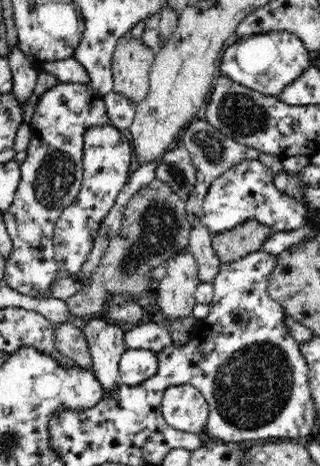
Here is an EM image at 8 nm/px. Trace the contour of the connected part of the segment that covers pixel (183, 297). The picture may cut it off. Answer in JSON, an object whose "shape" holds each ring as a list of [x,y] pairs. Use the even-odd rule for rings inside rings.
{"shape":[[[189,250],[171,256],[165,263],[166,276],[156,284],[157,304],[169,320],[188,320],[196,303],[196,287],[201,282],[197,260]]]}

